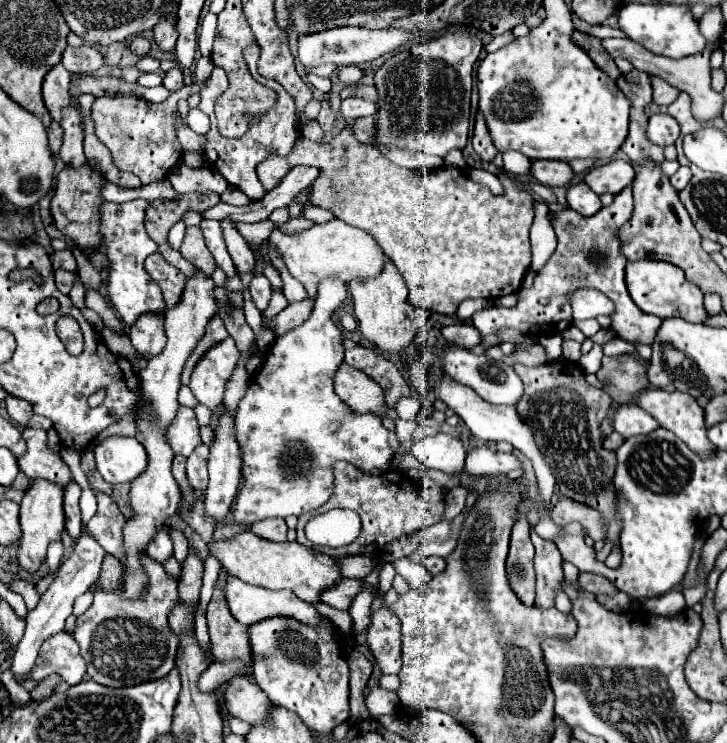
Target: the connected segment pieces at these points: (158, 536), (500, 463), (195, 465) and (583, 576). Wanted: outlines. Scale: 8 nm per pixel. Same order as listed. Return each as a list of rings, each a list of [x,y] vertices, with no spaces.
[[[162,525],[162,527],[158,527],[158,531],[154,533],[154,537],[152,537],[152,541],[148,543],[148,549],[146,549],[146,553],[148,553],[152,559],[156,559],[156,561],[166,561],[166,559],[172,555],[170,531],[172,531],[172,527]]]
[[[486,445],[474,447],[466,453],[466,463],[464,463],[464,473],[468,473],[470,477],[478,477],[478,475],[502,475],[508,473],[512,469],[520,469],[520,461],[510,455],[510,453],[500,453],[500,451],[492,451]]]
[[[202,443],[194,449],[194,453],[186,461],[186,477],[194,491],[202,493],[208,487],[208,447]]]
[[[582,571],[582,573],[578,575],[578,585],[580,585],[584,591],[590,591],[590,593],[594,593],[594,595],[600,595],[600,593],[612,595],[612,593],[616,593],[616,587],[614,587],[606,577],[596,575],[596,573],[586,573],[586,571]]]

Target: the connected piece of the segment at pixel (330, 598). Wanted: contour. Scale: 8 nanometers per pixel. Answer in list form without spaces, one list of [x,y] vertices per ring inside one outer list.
[[[340,579],[332,587],[322,589],[320,601],[334,607],[334,609],[346,611],[350,607],[352,599],[356,597],[356,593],[360,593],[360,587],[362,587],[360,579]]]

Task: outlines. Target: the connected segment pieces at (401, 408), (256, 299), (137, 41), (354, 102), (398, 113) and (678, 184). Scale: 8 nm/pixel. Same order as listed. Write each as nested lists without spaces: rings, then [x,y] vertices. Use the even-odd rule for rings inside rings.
[[[406,397],[406,399],[400,399],[400,403],[396,403],[396,413],[400,419],[412,421],[412,419],[416,419],[418,411],[420,411],[420,399],[418,397]]]
[[[258,273],[254,275],[254,279],[250,283],[250,295],[252,295],[252,303],[256,305],[256,309],[260,313],[264,313],[272,299],[272,287],[264,275],[258,275]]]
[[[134,37],[128,47],[130,47],[130,51],[136,53],[138,57],[144,57],[144,55],[148,53],[148,49],[150,49],[150,43],[148,43],[148,39],[144,39],[144,37]]]
[[[348,97],[342,101],[342,107],[340,107],[340,115],[344,119],[360,119],[360,117],[374,115],[374,113],[376,113],[376,105],[360,97]]]
[[[448,31],[430,41],[422,41],[402,53],[392,55],[376,71],[374,83],[378,89],[378,141],[388,147],[418,149],[438,157],[444,157],[450,149],[464,149],[468,141],[468,117],[470,117],[470,91],[472,69],[482,51],[482,41],[476,35]]]
[[[680,167],[672,177],[670,177],[670,183],[672,183],[672,187],[674,189],[684,189],[686,187],[686,183],[688,183],[688,179],[690,179],[690,169],[688,167]]]

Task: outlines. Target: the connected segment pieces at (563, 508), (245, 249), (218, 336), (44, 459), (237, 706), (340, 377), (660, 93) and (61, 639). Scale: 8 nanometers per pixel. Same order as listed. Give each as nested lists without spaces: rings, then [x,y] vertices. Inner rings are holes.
[[[560,497],[558,503],[550,511],[550,517],[556,525],[568,525],[568,523],[576,521],[588,531],[588,535],[594,541],[604,539],[604,529],[600,527],[600,515],[596,515],[596,511],[592,511],[592,507],[584,507],[584,503],[576,503],[568,497]]]
[[[228,219],[222,223],[224,223],[226,247],[228,247],[228,253],[236,265],[236,269],[240,273],[252,273],[256,269],[256,257],[254,257],[250,245],[246,243],[246,239],[236,231],[236,227]]]
[[[214,315],[214,317],[208,321],[208,325],[206,325],[204,337],[196,343],[194,351],[190,353],[190,357],[188,357],[186,365],[184,365],[184,371],[182,371],[182,383],[184,383],[184,385],[188,385],[190,373],[192,373],[192,369],[194,369],[194,363],[198,363],[198,359],[204,355],[204,351],[208,351],[208,347],[212,347],[214,343],[218,343],[218,341],[222,341],[222,339],[226,339],[226,337],[228,337],[228,331],[226,331],[226,327],[224,327],[222,317],[220,317],[220,315]]]
[[[22,429],[22,437],[26,441],[26,453],[18,457],[18,469],[26,473],[30,479],[48,479],[52,483],[68,483],[70,469],[60,459],[58,453],[52,453],[46,445],[44,429]]]
[[[236,675],[228,681],[224,705],[232,715],[240,717],[246,723],[260,723],[266,719],[270,703],[254,681],[246,679],[244,675]]]
[[[342,363],[334,375],[334,389],[336,395],[354,411],[360,413],[376,413],[380,417],[388,417],[392,409],[386,407],[384,403],[384,393],[380,385],[364,375],[356,367],[348,367],[348,363]]]
[[[652,77],[652,79],[654,79],[654,103],[664,105],[664,107],[674,103],[676,97],[680,95],[680,91],[676,87],[672,87],[670,83],[662,81],[660,77]]]
[[[60,631],[42,643],[28,679],[40,681],[52,673],[62,675],[68,685],[78,685],[86,675],[86,663],[78,653],[78,643],[66,631]]]

